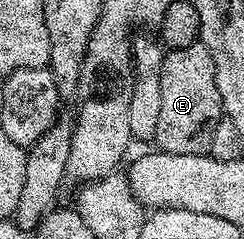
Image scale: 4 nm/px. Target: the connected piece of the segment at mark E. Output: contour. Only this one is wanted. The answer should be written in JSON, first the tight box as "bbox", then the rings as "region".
{"bbox":[153,40,222,155],"region":[[[202,40],[188,47],[169,50],[160,67],[160,119],[153,144],[172,155],[207,155],[212,147],[212,131],[222,121],[222,100],[216,87],[216,63]]]}

